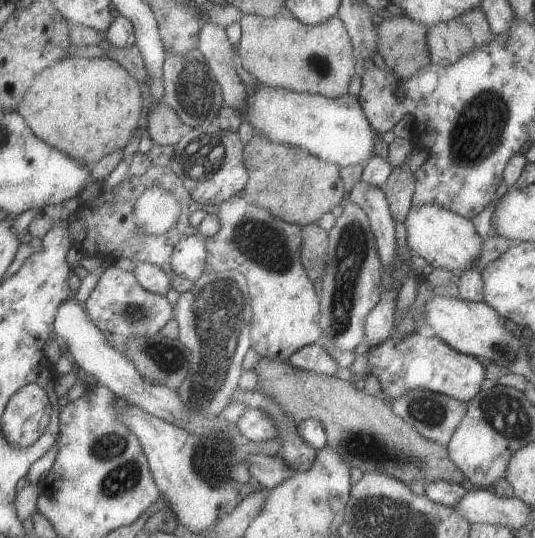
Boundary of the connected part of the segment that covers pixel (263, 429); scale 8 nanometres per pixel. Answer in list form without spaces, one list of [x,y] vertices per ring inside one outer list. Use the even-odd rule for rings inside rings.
[[[246,408],[236,424],[246,439],[251,441],[264,442],[275,439],[280,431],[272,415],[262,409]]]

